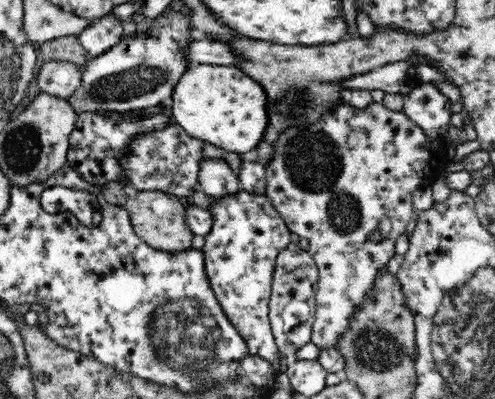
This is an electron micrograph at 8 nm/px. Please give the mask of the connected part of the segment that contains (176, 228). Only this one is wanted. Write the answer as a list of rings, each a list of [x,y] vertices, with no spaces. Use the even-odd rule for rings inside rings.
[[[141,191],[127,201],[124,209],[129,212],[135,234],[153,249],[175,253],[191,248],[194,234],[188,229],[186,207],[179,197],[161,191]]]

